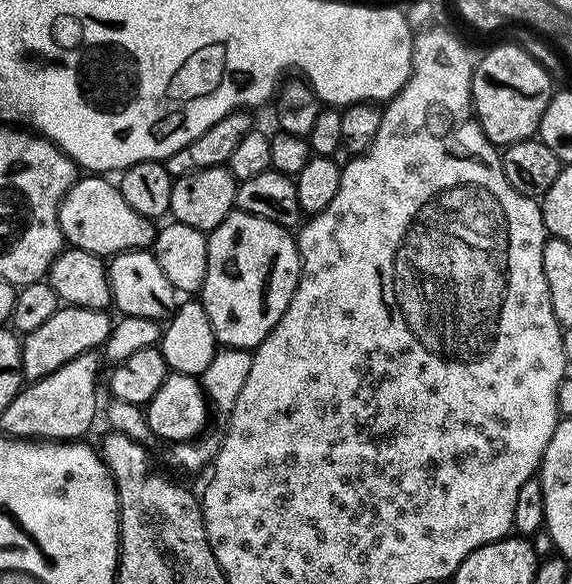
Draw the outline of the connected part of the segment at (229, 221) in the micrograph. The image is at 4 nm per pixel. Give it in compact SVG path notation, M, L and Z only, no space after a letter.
M233 211L208 234L208 270L198 297L204 303L210 327L214 327L214 335L221 346L255 350L266 339L266 335L270 335L282 315L286 315L286 307L290 307L290 299L299 282L300 246L297 238L278 223L270 223L270 219L258 219L258 215Z

